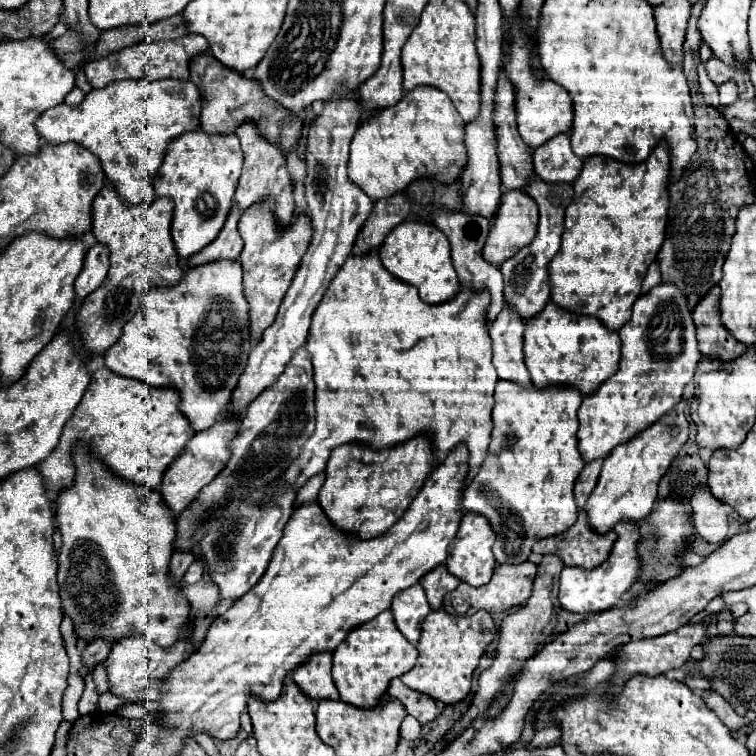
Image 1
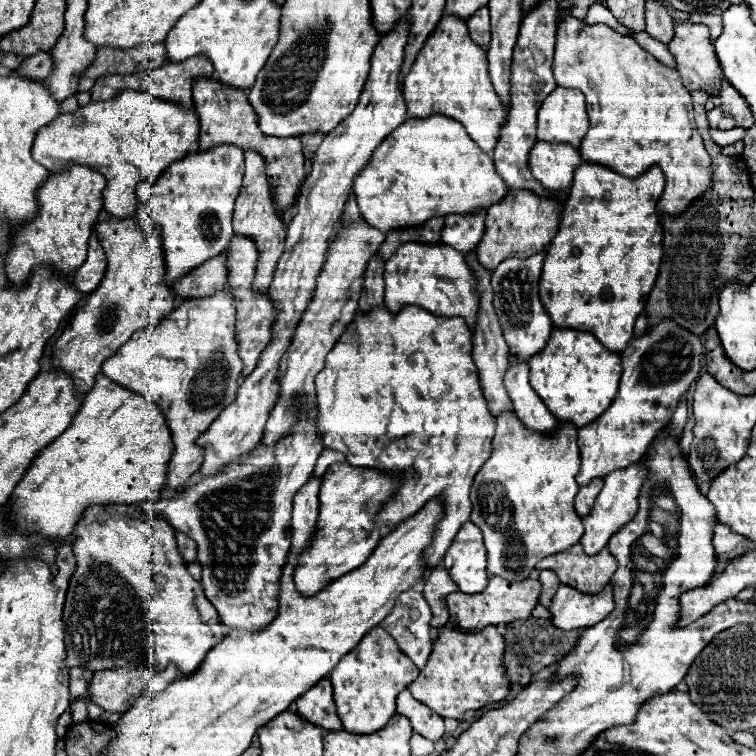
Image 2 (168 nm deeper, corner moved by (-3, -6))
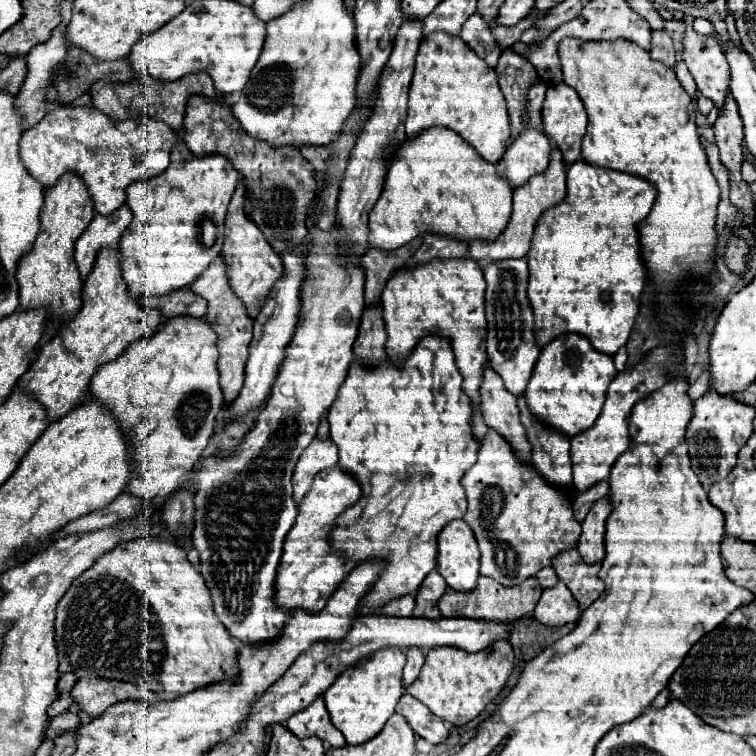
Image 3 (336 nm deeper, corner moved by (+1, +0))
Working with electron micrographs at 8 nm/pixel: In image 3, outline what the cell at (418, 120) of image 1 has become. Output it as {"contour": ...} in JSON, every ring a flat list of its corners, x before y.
{"contour":[[435,126,425,130,415,140,405,140,405,144,393,152,393,158,387,160,387,168,383,192,369,214,371,248,395,250,425,232,443,234,461,242,495,242,509,222,511,186,495,174,495,164,479,158,479,154,459,134,447,128]]}

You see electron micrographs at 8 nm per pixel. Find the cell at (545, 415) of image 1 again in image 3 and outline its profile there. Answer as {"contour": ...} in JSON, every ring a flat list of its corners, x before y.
{"contour":[[489,430,485,436,479,458,475,466,463,476,463,488,467,492,469,510,463,516,463,520,471,526,475,540,479,544,481,552,481,568,479,572,483,576,489,576,501,586,519,586,523,580,535,576,545,566,551,566,553,556,557,556,563,550,571,550,577,546,581,536,581,524,573,518,571,510,571,498,551,486,545,478,541,478,533,468,527,468,515,460,511,446,503,436,499,436,495,430]]}

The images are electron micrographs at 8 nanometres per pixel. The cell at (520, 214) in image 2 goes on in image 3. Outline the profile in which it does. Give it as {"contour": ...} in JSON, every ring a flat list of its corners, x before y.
{"contour":[[559,148,551,150,551,162,547,166,547,170,543,174,535,174,535,178,531,178,531,182,527,182,527,186,519,186,513,192,513,214,511,220,507,224,507,230,497,238,497,242,489,244,489,242,471,242,469,244,469,256,477,262,493,262,493,260,507,260,507,258,525,258,525,254,529,252,531,246,531,238,533,238,533,230,535,224,539,220,539,216,561,202,561,198,565,196,565,160,561,156]]}

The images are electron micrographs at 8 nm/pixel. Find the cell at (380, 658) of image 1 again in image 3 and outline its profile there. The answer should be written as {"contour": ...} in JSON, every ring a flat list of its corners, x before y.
{"contour":[[385,648,371,654,365,662,357,662,343,670,331,688,323,694,331,722,345,736,347,744,359,746,375,738,385,722,395,714,395,706,403,696,401,672,405,666,405,654,399,648]]}

